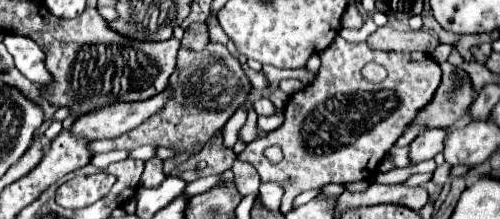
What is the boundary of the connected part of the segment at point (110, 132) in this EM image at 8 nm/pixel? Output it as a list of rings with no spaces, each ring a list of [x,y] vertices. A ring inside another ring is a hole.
[[[163,91],[155,97],[151,97],[147,101],[139,101],[139,103],[107,105],[99,111],[81,115],[69,127],[69,131],[75,133],[75,137],[83,137],[89,141],[113,139],[113,137],[119,137],[119,135],[135,129],[149,115],[157,113],[165,105],[167,99],[169,99],[169,91]]]

